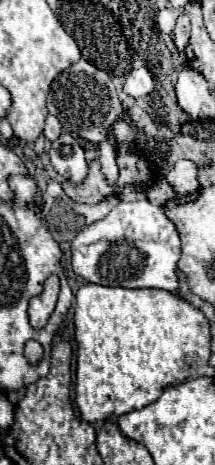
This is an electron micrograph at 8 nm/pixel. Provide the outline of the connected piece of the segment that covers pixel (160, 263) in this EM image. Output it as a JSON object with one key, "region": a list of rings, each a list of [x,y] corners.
{"region":[[[121,200],[103,220],[87,226],[73,238],[71,252],[75,274],[87,282],[121,288],[177,290],[175,270],[181,254],[179,234],[161,206],[153,206],[149,200]]]}

